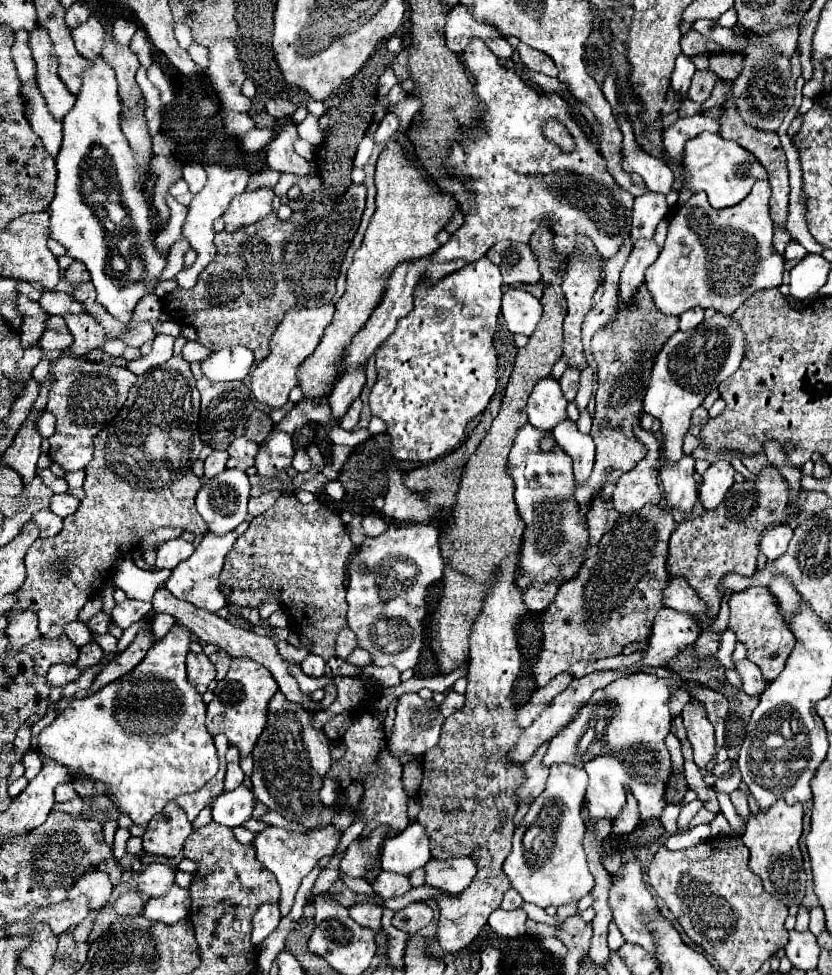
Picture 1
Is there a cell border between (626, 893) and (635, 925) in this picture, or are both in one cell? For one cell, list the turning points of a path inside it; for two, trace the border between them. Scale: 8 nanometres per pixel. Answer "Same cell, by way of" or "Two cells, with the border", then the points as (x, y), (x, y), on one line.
Same cell, by way of (628, 908)

